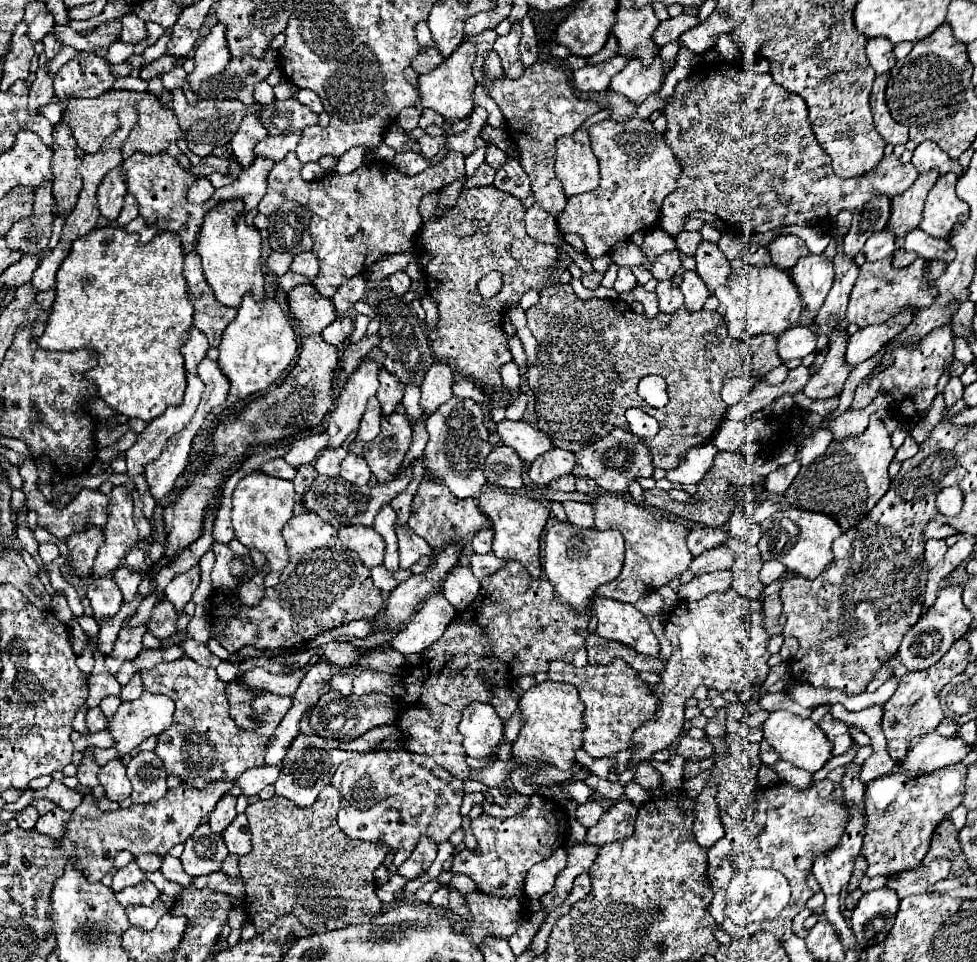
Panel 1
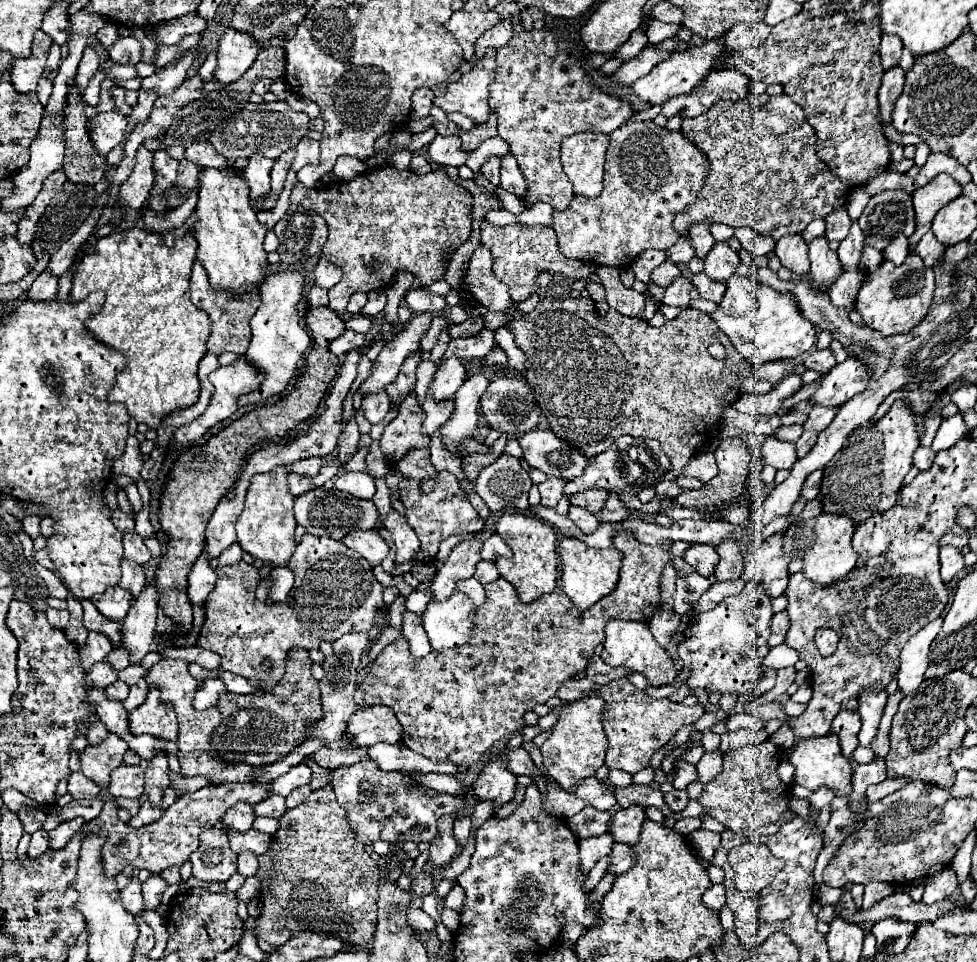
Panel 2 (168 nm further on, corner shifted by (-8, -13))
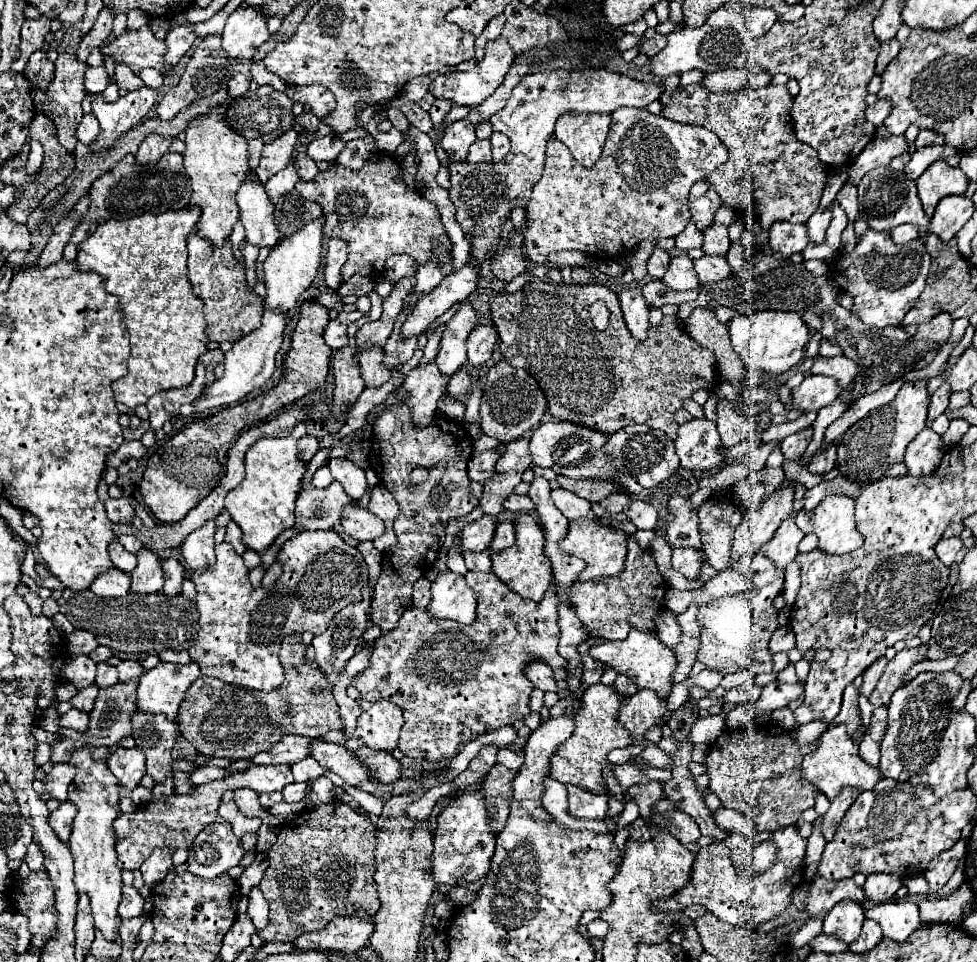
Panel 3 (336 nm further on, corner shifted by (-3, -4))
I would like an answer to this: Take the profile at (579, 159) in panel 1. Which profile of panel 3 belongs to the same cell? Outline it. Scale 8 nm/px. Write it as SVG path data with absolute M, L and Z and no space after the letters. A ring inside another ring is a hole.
M565 113L557 119L555 137L561 139L573 153L573 157L585 167L593 167L599 159L611 115L599 113Z

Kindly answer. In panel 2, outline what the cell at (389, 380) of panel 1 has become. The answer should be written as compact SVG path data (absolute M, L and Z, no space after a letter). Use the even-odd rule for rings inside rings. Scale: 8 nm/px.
M412 356L412 358L404 360L404 364L400 368L400 376L386 388L386 394L394 406L400 406L402 400L412 392L412 388L416 384L418 362L420 362L420 356Z

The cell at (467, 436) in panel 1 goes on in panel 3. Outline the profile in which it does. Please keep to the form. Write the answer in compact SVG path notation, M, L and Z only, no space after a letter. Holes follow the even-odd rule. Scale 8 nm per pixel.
M487 323L487 325L477 325L469 339L467 339L467 357L469 357L469 363L473 367L481 365L481 363L487 363L491 359L491 353L493 353L493 347L499 339L499 333L497 329Z

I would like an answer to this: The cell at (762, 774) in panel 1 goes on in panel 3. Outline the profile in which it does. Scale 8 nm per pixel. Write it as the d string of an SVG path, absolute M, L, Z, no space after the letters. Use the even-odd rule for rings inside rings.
M809 723L809 725L799 725L797 729L795 729L795 741L797 741L797 745L807 745L807 743L813 743L815 741L815 737L819 737L819 735L823 735L825 731L829 729L829 723Z

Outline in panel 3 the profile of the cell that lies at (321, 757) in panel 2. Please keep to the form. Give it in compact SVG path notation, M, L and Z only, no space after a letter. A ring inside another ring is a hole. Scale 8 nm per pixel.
M285 735L275 747L271 747L269 751L257 753L255 757L251 757L251 763L255 765L267 765L267 763L297 763L299 759L307 757L307 747L309 747L309 737L301 737L301 735Z

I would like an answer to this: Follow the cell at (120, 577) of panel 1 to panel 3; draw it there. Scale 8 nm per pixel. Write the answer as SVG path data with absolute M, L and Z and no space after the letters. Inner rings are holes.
M117 539L109 543L109 555L111 555L111 561L113 561L113 565L117 569L121 569L125 573L131 573L135 569L135 563L137 563L135 555L129 553L129 551L125 551Z

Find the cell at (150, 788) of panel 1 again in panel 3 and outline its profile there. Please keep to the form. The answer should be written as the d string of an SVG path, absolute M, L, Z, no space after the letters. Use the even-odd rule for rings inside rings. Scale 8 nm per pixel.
M135 711L131 715L131 725L131 735L147 757L147 773L157 783L165 783L173 773L171 751L181 735L177 723L169 721L165 715Z

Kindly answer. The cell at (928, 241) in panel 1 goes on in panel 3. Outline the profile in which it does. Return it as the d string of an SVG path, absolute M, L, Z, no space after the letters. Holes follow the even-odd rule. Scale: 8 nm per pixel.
M889 165L875 167L861 179L857 189L859 189L859 209L861 209L859 217L863 221L867 221L871 229L891 231L893 227L901 225L901 223L915 223L921 229L921 239L927 235L925 231L927 231L929 219L925 217L925 211L921 207L921 199L917 195L915 181L909 179L905 175L905 171L893 171Z

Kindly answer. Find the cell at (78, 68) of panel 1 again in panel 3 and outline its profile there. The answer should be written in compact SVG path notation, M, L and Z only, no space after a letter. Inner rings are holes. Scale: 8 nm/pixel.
M103 7L99 11L99 17L95 21L95 25L91 27L91 31L83 37L81 45L79 45L79 51L77 51L77 57L81 61L85 61L89 57L89 53L97 47L97 45L103 45L105 39L109 37L111 33L111 25L113 25L113 17L115 17L115 11L111 11L109 7Z

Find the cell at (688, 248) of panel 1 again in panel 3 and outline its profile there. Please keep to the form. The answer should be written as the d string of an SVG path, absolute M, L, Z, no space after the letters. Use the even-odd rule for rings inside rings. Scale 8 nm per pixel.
M701 179L691 187L689 209L693 215L693 223L697 225L699 231L707 229L713 223L713 217L715 217L715 211L719 209L719 205L721 205L721 199L713 191L713 187L707 183L707 179Z

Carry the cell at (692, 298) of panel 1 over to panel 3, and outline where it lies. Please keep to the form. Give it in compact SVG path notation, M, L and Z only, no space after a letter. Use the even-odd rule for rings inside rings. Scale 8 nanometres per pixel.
M703 255L701 259L693 261L699 283L709 283L709 281L719 281L731 275L731 267L725 259L725 255Z

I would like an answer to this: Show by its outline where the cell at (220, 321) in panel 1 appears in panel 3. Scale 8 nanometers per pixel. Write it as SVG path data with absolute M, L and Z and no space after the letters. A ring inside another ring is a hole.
M191 231L187 239L187 249L189 249L189 259L187 259L189 281L193 285L193 293L201 297L205 303L205 319L207 319L205 335L209 337L209 341L235 343L245 333L259 327L263 301L253 291L247 291L245 267L243 263L235 261L231 241L227 241L223 247L215 247L213 243L207 243L207 239L199 237L197 231Z

